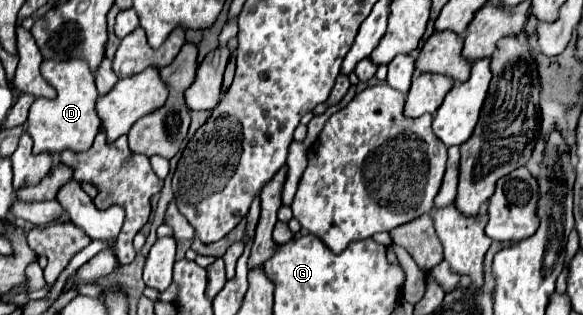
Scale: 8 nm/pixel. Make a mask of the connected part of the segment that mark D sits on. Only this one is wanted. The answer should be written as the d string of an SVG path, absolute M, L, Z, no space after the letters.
M80 59L76 61L44 61L42 63L42 77L54 85L58 97L56 99L36 99L30 107L28 115L28 135L34 139L34 155L50 153L54 163L58 163L58 155L66 149L84 151L94 141L100 129L100 117L96 113L96 99L98 91L94 85L94 75L90 73L88 65Z

